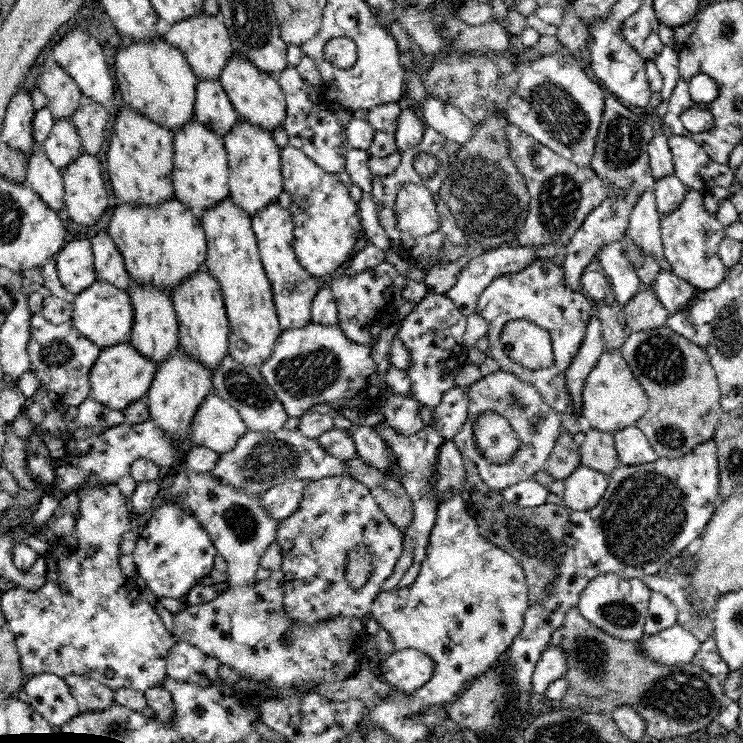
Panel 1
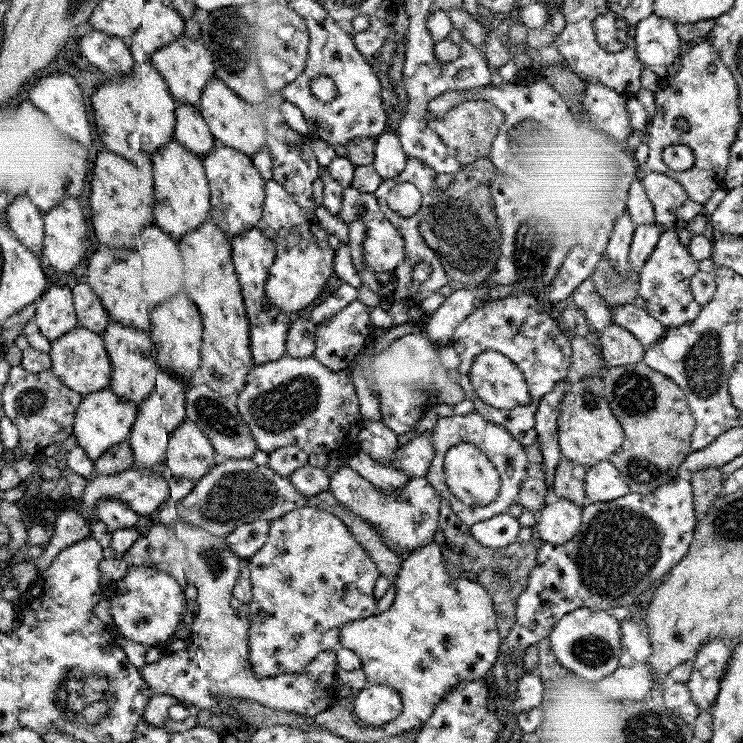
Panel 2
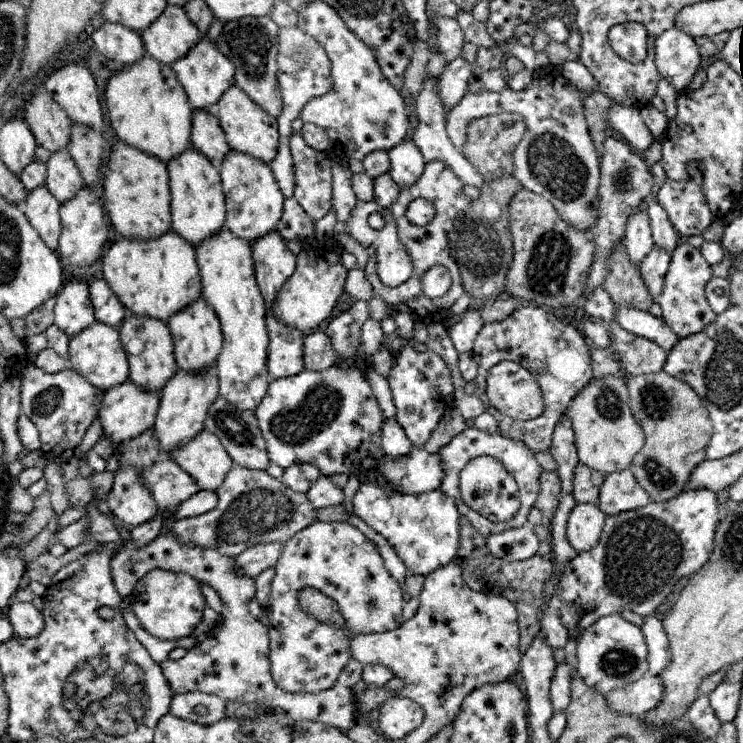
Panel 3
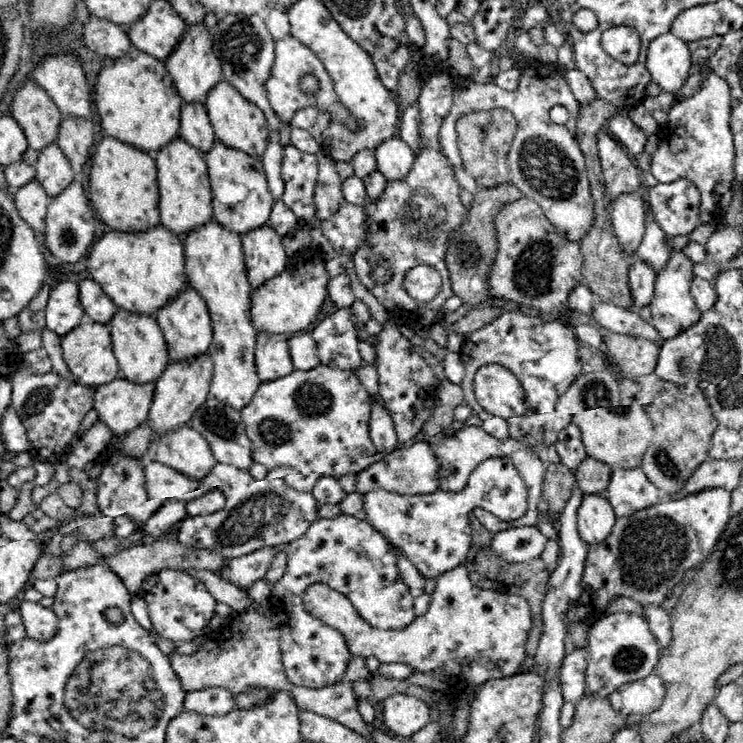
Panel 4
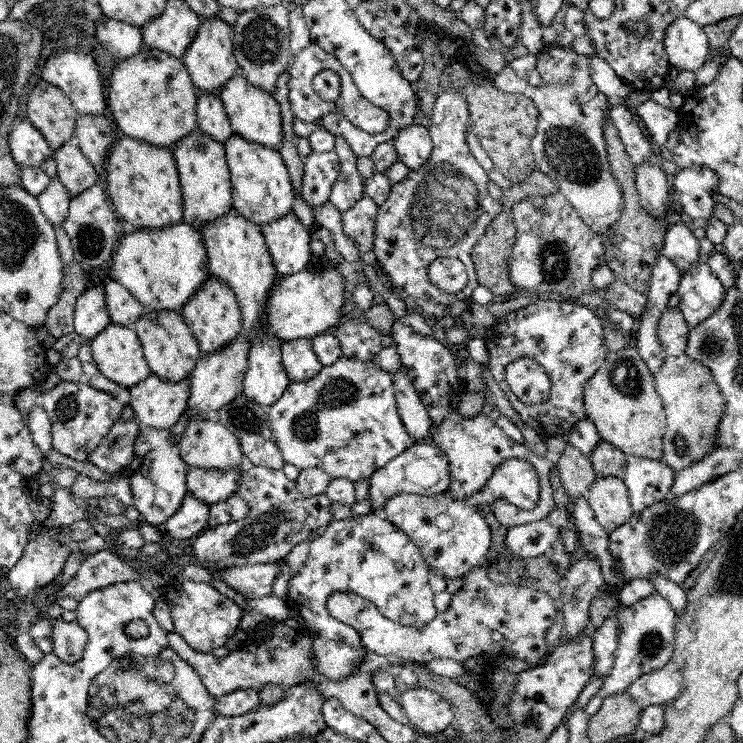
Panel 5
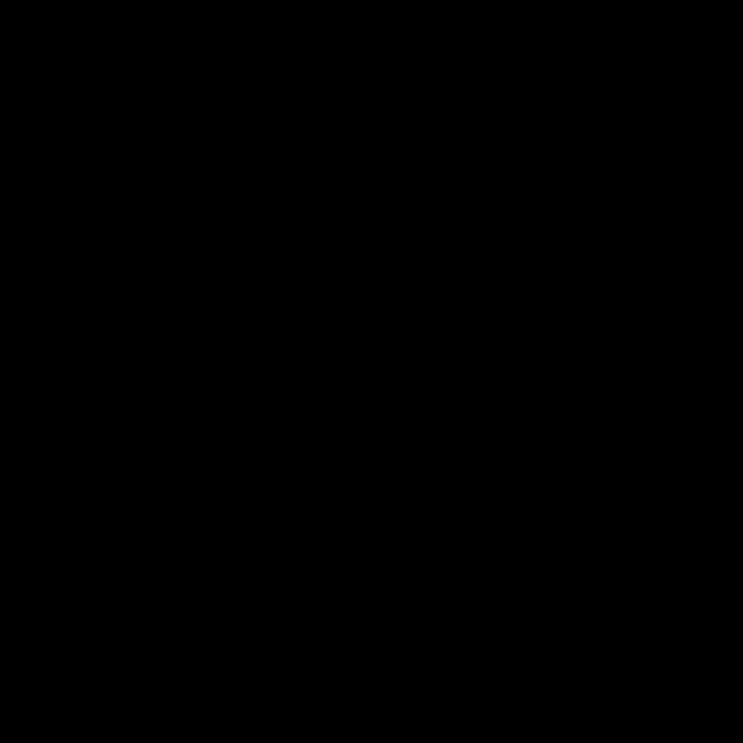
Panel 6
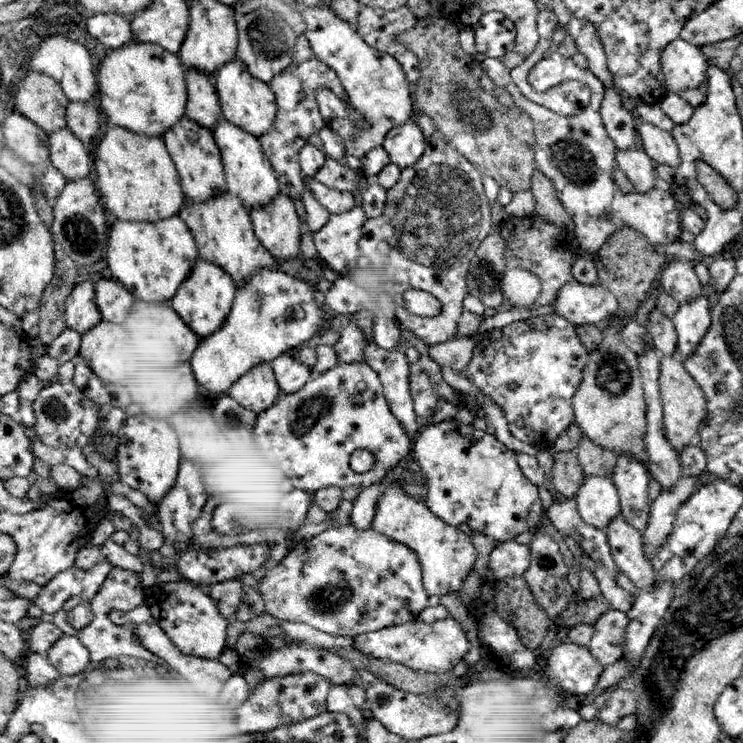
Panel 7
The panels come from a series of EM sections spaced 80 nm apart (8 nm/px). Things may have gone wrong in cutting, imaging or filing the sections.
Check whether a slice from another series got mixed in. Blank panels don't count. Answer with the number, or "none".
none

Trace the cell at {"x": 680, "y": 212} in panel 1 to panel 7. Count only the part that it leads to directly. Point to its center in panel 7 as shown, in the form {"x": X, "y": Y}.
{"x": 693, "y": 320}

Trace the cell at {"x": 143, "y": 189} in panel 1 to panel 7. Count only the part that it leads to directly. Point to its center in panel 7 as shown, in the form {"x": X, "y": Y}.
{"x": 139, "y": 180}

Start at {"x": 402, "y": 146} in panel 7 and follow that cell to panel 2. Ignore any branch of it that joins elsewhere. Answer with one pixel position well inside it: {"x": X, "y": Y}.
{"x": 390, "y": 160}

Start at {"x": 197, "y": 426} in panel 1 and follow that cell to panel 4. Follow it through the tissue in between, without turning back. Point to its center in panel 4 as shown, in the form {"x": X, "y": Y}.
{"x": 187, "y": 451}

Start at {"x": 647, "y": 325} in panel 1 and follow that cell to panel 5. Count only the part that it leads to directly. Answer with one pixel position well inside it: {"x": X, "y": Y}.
{"x": 673, "y": 330}

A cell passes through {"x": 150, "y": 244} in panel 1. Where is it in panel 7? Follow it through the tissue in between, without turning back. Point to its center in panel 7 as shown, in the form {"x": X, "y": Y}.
{"x": 152, "y": 259}

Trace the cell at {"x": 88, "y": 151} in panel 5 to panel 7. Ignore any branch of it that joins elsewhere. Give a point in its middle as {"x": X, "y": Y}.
{"x": 82, "y": 119}

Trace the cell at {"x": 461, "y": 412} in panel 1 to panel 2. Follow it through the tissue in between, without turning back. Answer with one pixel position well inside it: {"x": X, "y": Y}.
{"x": 414, "y": 459}

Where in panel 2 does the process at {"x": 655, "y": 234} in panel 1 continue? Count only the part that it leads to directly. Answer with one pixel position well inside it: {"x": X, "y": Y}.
{"x": 624, "y": 228}

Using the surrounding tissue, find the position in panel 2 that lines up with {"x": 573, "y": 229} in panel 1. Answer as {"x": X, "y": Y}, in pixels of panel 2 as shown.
{"x": 550, "y": 265}

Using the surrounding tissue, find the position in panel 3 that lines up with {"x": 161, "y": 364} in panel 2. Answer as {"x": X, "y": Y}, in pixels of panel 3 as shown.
{"x": 181, "y": 380}

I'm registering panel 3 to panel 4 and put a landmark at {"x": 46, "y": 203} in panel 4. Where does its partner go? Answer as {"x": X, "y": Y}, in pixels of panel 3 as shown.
{"x": 55, "y": 201}

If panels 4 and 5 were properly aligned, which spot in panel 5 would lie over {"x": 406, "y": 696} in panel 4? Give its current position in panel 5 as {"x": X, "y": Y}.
{"x": 432, "y": 693}

